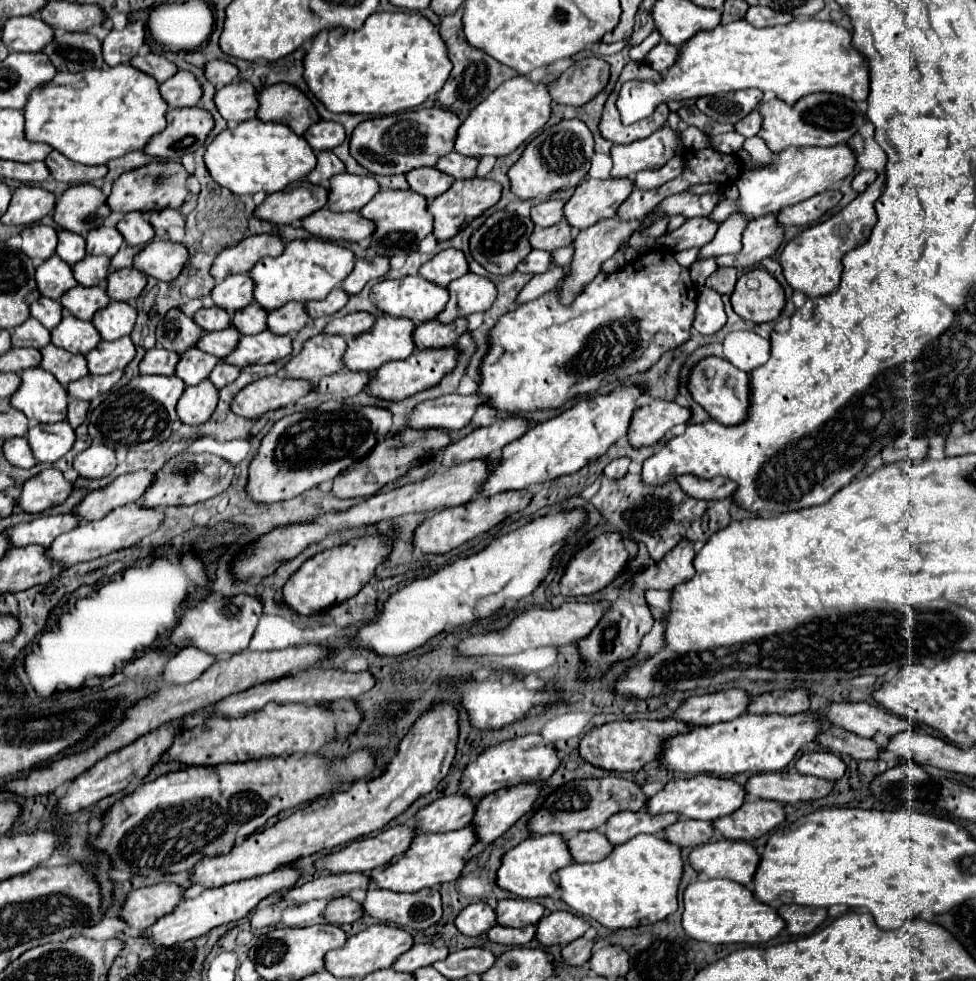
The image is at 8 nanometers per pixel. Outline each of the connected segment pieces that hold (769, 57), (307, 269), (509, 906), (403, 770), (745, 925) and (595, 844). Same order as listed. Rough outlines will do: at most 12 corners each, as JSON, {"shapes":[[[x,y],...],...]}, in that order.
{"shapes":[[[736,20],[692,38],[662,82],[626,82],[622,122],[742,88],[790,106],[868,98],[852,32]],[[292,240],[250,270],[268,312],[322,300],[354,268],[350,248]],[[520,898],[500,900],[500,926],[522,928],[538,924],[544,906]],[[458,710],[420,714],[372,782],[196,866],[216,888],[384,828],[448,774]],[[730,880],[684,890],[682,926],[710,944],[764,944],[786,922]],[[602,830],[568,838],[576,862],[604,860],[614,846]]]}

